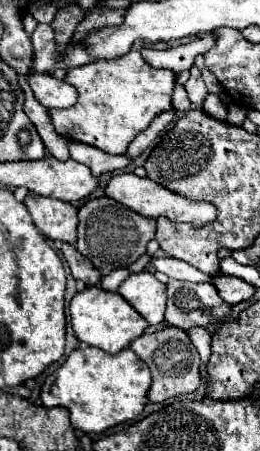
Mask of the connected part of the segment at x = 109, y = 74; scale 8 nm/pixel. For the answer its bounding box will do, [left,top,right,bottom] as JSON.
[49,43,175,155]

